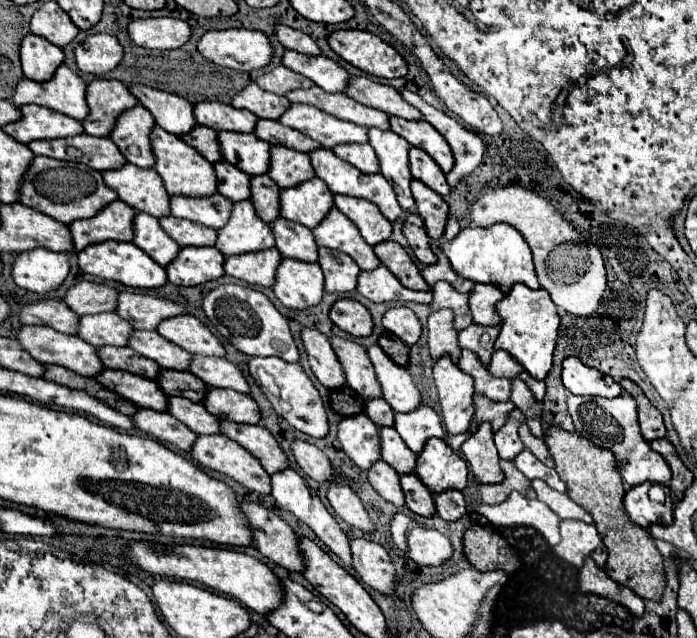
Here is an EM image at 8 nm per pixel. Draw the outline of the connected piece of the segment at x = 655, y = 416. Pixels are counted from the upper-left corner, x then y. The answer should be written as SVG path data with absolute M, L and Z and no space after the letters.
M622 379L620 385L636 399L638 403L638 421L640 421L640 431L642 431L642 437L646 441L654 441L654 439L662 439L666 435L666 427L664 427L664 421L662 421L662 415L660 411L644 397L642 389L632 383L630 379Z

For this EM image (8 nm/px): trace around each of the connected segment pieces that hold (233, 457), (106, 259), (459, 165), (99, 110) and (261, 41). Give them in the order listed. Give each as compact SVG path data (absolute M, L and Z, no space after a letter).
M198 435L190 455L206 469L222 473L250 491L270 493L270 475L256 457L224 435Z
M102 241L102 243L88 245L84 251L78 253L78 265L80 265L80 269L84 273L96 275L100 279L116 281L116 283L128 285L128 287L152 289L156 285L164 285L166 283L166 271L164 271L164 267L160 267L158 263L154 263L152 257L148 257L146 253L142 253L142 249L138 249L132 243Z
M406 89L400 91L400 95L410 105L414 105L422 113L422 117L448 141L454 153L454 167L450 173L446 173L446 181L450 189L454 189L462 177L470 175L480 165L482 155L484 155L482 139L476 133L464 129L456 119L448 117L444 111L438 111L432 105L428 105L420 95Z
M94 79L86 87L86 93L90 113L82 119L82 125L84 131L94 137L106 137L112 131L116 117L138 103L128 87L116 79Z
M224 29L206 31L198 41L198 53L208 61L234 71L252 71L270 63L272 47L262 31Z

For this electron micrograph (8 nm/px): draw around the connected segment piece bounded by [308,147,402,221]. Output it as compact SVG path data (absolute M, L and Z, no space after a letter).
M324 147L314 149L314 151L310 151L308 155L310 155L310 161L312 161L312 167L314 167L316 177L320 177L320 179L328 185L328 189L330 189L332 193L342 193L342 195L362 197L362 199L366 199L366 201L372 201L374 205L378 205L378 209L384 213L384 217L386 217L388 221L396 221L396 219L400 217L402 209L400 209L398 201L396 201L394 189L392 189L392 185L390 185L380 173L376 173L376 175L366 175L366 173L358 171L356 167L352 167L350 163L342 161L340 157L336 157L332 151L324 149Z

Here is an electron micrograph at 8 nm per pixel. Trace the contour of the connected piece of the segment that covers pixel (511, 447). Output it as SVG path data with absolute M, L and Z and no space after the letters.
M514 409L506 421L506 425L494 433L494 441L502 459L514 459L522 449L522 441L518 437L518 427L524 423L524 415L520 409Z

